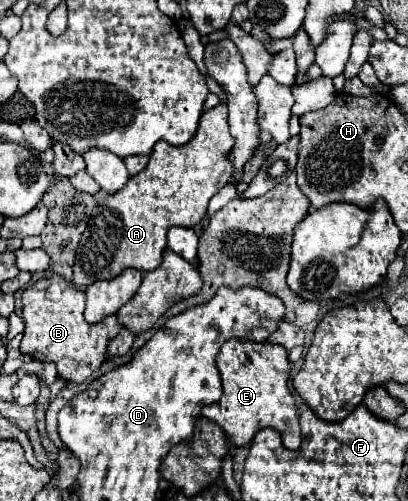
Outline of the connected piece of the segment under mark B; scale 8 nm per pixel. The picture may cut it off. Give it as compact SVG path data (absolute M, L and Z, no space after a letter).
M58 273L38 279L22 293L22 319L26 327L20 351L38 361L54 361L58 375L74 383L86 381L102 365L108 341L122 329L116 315L108 315L98 323L88 323L84 319L84 301L84 293Z

